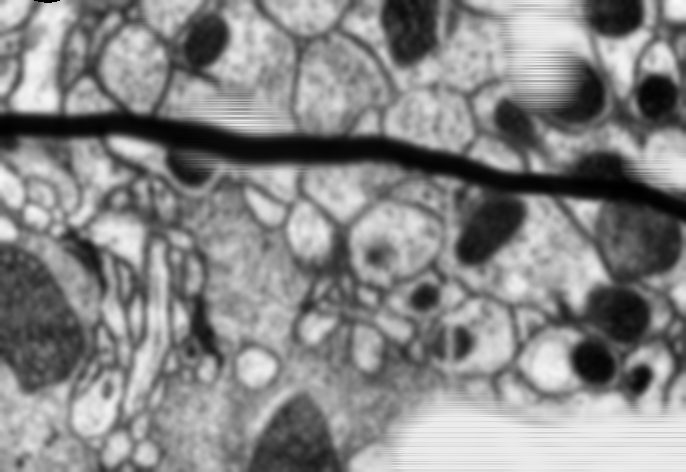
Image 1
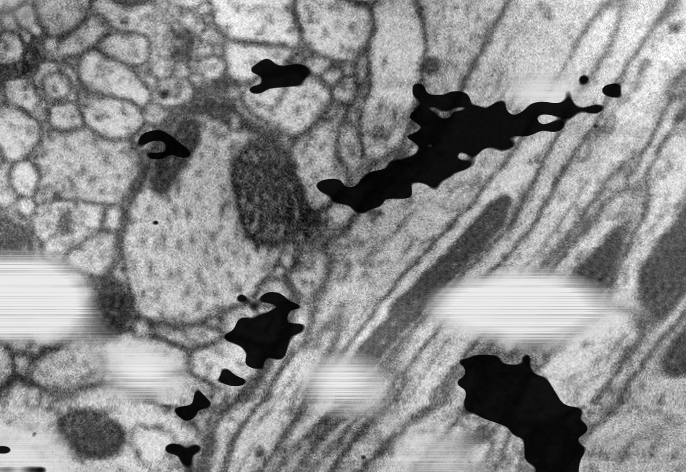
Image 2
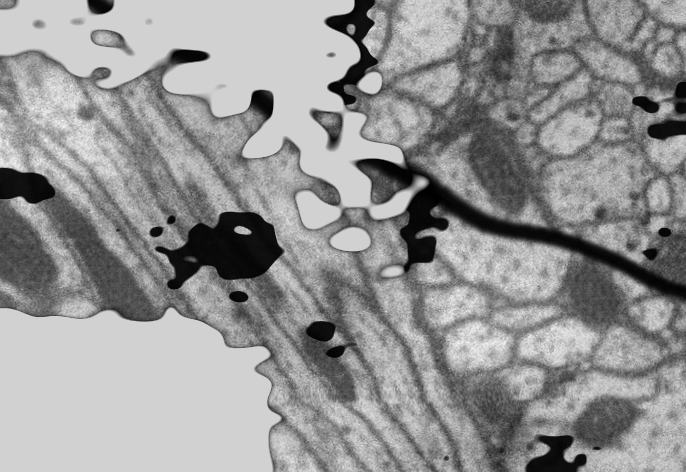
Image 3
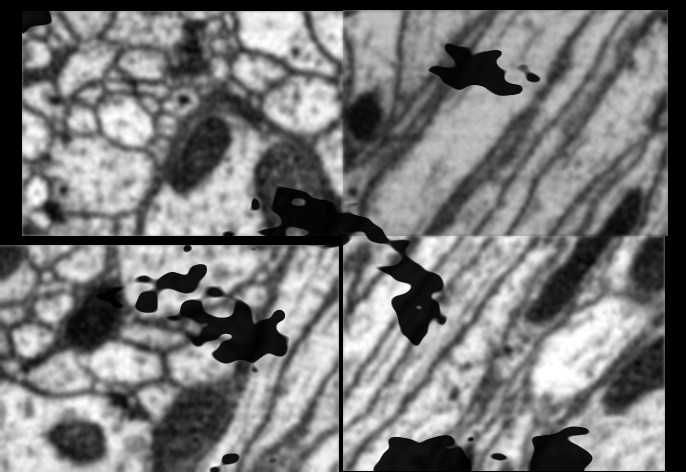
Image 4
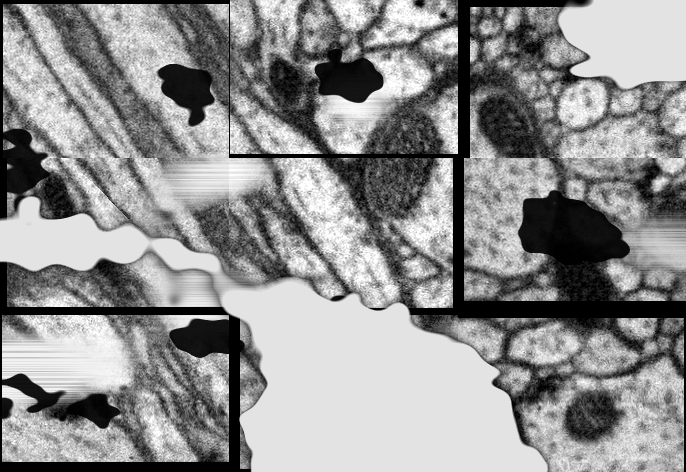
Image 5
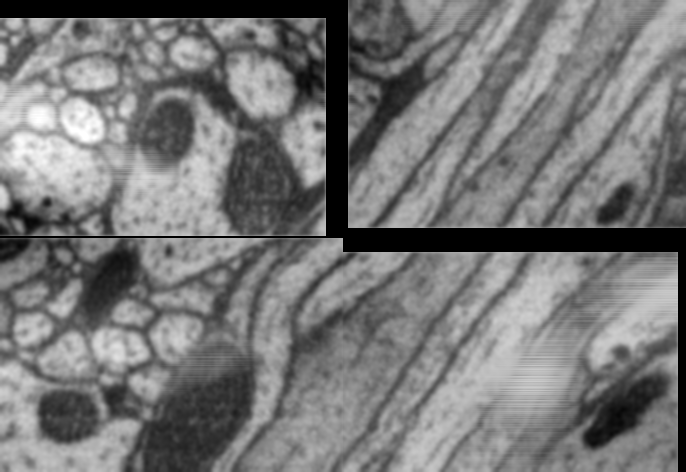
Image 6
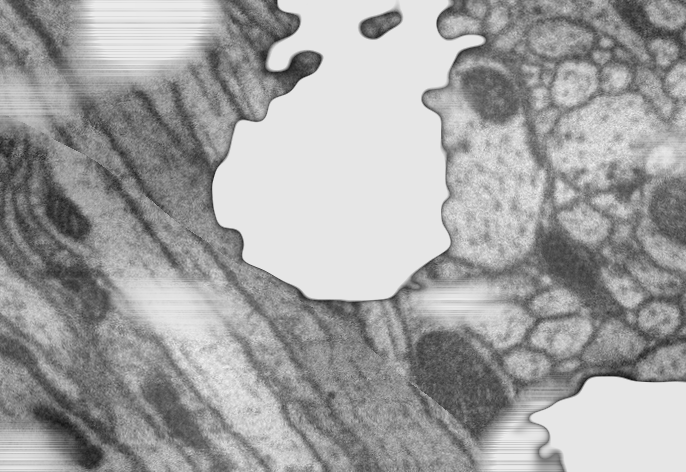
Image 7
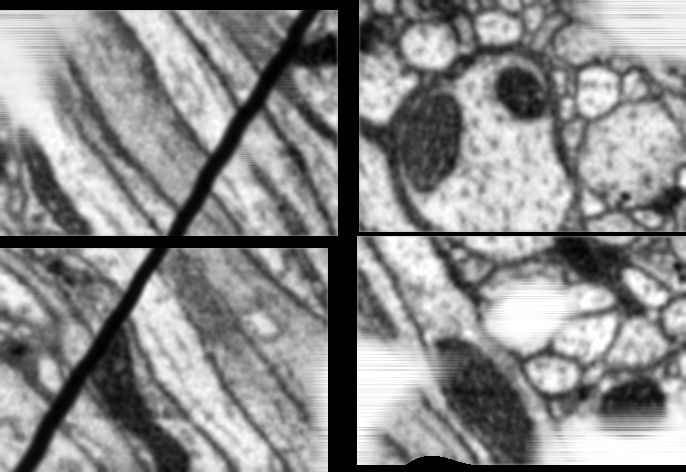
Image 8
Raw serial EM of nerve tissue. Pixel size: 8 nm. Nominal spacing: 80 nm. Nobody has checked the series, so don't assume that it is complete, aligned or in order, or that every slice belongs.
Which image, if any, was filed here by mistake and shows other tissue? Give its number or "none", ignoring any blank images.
1

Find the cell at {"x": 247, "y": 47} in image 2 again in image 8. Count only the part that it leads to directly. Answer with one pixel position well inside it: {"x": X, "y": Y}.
{"x": 493, "y": 28}

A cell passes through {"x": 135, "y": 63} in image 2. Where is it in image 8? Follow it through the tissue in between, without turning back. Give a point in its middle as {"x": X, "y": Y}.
{"x": 579, "y": 43}

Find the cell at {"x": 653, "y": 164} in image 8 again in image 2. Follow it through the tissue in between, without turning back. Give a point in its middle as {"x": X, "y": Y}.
{"x": 78, "y": 166}

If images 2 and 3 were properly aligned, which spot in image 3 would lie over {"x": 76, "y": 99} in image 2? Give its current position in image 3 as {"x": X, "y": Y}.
{"x": 600, "y": 117}

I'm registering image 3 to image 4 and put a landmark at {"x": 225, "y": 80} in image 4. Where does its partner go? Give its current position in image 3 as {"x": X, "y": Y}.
{"x": 473, "y": 89}

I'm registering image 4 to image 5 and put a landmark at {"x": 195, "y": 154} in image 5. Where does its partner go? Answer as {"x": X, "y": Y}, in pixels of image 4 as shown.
{"x": 461, "y": 171}

